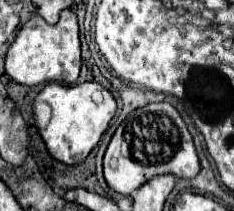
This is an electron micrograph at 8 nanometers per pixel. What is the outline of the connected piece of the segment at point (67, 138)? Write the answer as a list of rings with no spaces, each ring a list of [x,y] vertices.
[[[93,81],[79,83],[79,85],[49,83],[41,89],[37,97],[43,99],[53,109],[51,121],[45,127],[45,131],[41,131],[41,137],[47,145],[49,155],[61,161],[63,165],[79,165],[85,161],[91,149],[99,143],[101,135],[105,133],[117,109],[113,95],[101,83],[93,83]]]

